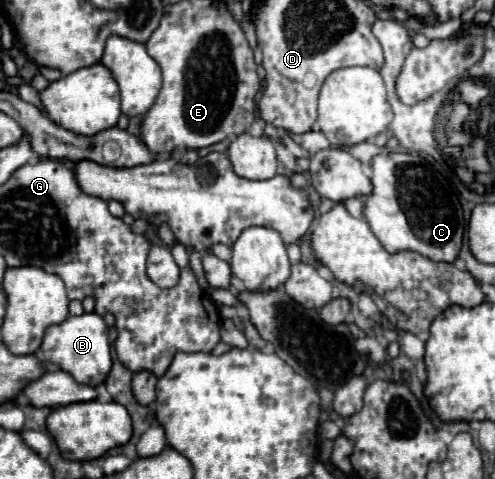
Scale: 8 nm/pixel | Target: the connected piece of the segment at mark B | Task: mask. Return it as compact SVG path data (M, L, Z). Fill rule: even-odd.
M82 313L70 315L60 325L50 325L44 333L40 353L46 361L58 365L62 371L68 371L78 383L88 383L92 387L100 385L112 367L108 327L104 317L98 313Z

